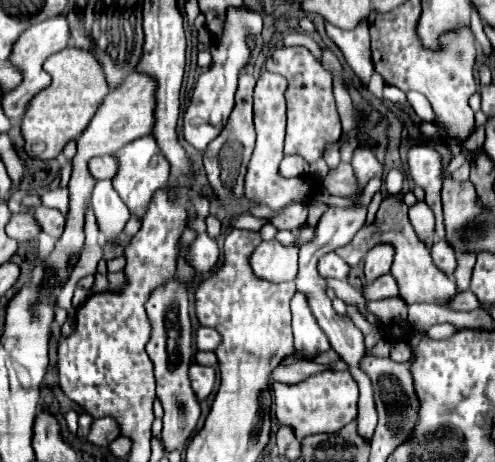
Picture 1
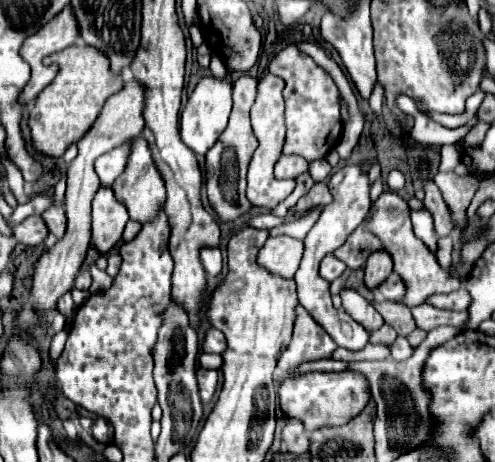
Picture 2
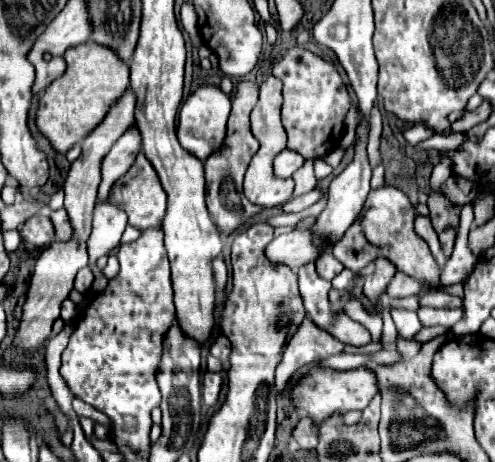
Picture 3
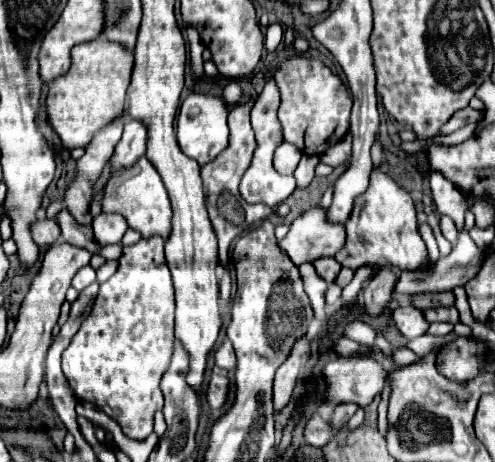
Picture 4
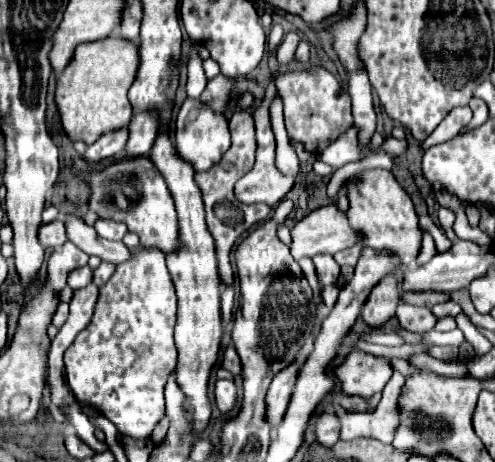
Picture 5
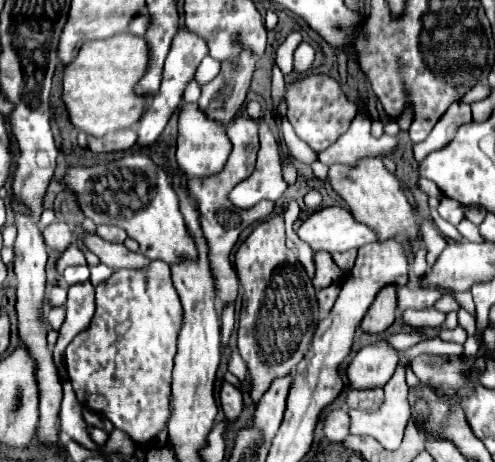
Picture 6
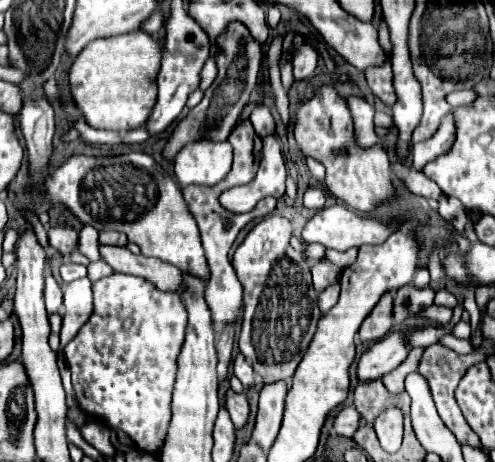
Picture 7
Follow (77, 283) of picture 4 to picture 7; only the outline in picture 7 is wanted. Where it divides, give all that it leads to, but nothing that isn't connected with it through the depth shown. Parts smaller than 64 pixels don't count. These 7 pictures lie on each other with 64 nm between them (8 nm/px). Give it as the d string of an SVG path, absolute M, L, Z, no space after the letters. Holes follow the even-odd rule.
M64 262L64 264L60 266L60 276L62 276L62 280L64 280L66 284L68 284L68 282L74 282L74 280L86 276L86 266Z

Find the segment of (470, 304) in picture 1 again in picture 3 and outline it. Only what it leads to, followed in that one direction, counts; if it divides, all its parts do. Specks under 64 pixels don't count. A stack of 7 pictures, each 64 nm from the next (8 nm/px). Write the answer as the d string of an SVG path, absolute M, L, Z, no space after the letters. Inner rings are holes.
M426 292L420 298L420 306L434 306L434 308L462 308L462 298L452 296L446 292Z

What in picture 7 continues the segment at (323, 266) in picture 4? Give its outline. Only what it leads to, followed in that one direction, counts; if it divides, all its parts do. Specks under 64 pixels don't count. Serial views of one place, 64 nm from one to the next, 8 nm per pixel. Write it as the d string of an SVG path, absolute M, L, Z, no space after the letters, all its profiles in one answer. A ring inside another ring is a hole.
M328 258L318 260L311 269L312 283L316 292L322 292L328 284L334 284L338 280L340 268L332 264Z

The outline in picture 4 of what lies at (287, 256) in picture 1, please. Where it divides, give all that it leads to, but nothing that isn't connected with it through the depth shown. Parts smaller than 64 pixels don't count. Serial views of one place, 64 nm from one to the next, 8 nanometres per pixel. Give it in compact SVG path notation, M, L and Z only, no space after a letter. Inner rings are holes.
M312 208L292 222L292 230L278 242L278 248L300 266L322 256L334 256L334 252L344 244L344 238L344 226L326 222L326 210Z

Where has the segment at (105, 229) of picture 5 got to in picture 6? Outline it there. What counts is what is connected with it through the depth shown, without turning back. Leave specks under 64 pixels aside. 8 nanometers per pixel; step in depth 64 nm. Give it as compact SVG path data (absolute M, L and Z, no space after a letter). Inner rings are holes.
M102 224L96 228L96 234L108 242L124 242L126 240L126 232L122 228L116 228L112 224Z

